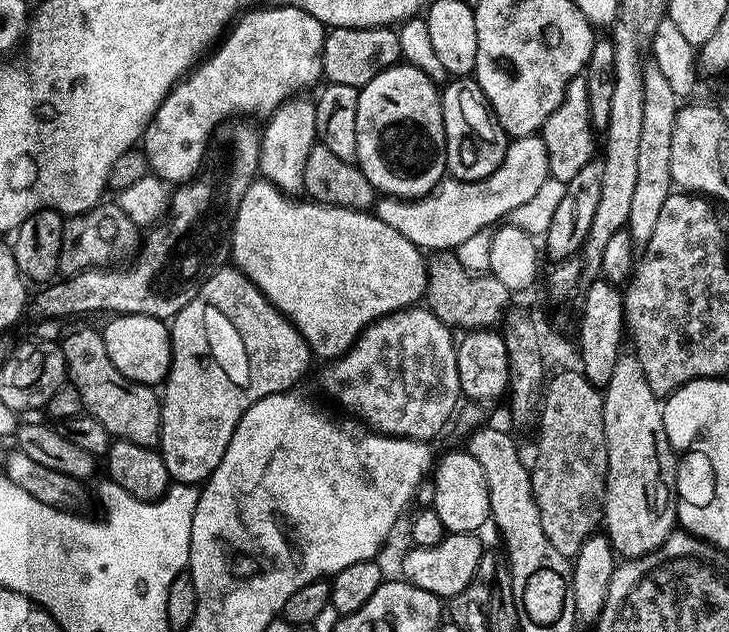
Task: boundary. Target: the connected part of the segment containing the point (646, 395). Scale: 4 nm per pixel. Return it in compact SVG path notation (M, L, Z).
M621 354L618 358L618 366L614 366L614 375L610 377L610 382L605 384L602 389L604 397L604 405L602 406L602 422L606 430L606 442L608 443L608 489L604 495L604 518L603 527L606 529L606 535L612 542L612 547L621 557L639 558L648 555L650 552L656 551L657 547L664 543L665 536L668 535L674 524L674 512L668 507L674 504L674 488L672 492L672 483L676 480L676 460L677 453L673 452L670 446L670 438L666 438L666 426L664 425L664 410L662 407L661 397L654 394L654 390L650 390L650 382L646 382L646 374L636 363L631 355Z

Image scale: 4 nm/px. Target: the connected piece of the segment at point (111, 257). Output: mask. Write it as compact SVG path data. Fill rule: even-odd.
M101 202L86 212L69 215L62 230L60 272L74 276L87 268L107 268L128 262L135 257L142 243L141 229L120 209L119 203Z

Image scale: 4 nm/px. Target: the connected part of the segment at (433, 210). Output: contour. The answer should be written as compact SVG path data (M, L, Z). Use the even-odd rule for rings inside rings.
M540 134L515 137L504 151L504 160L486 179L469 182L448 178L427 196L416 200L380 198L374 205L374 214L386 226L394 226L398 234L410 238L421 250L455 250L470 234L495 225L504 215L515 213L518 206L530 202L538 194L542 182L550 179L548 154L544 137ZM428 248L428 249L427 249Z

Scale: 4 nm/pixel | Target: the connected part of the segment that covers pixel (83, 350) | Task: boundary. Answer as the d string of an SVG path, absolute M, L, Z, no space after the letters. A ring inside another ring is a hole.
M80 328L77 332L72 332L68 337L66 336L63 337L60 344L60 349L64 355L66 380L67 383L72 384L74 389L78 390L83 411L87 415L98 418L98 422L102 422L102 426L106 426L106 430L115 439L129 440L130 442L138 442L147 448L156 448L160 443L161 402L157 389L126 378L126 374L122 374L122 370L118 370L118 366L114 366L114 362L110 362L110 354L106 354L103 335L97 329L95 332L92 328Z

